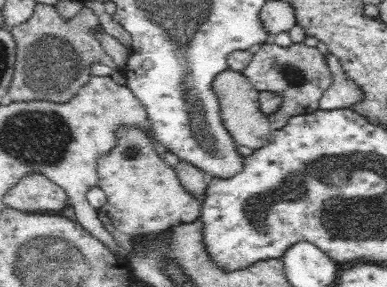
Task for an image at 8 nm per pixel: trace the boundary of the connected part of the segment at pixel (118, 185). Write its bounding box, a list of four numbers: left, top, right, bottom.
[96,123,201,249]

